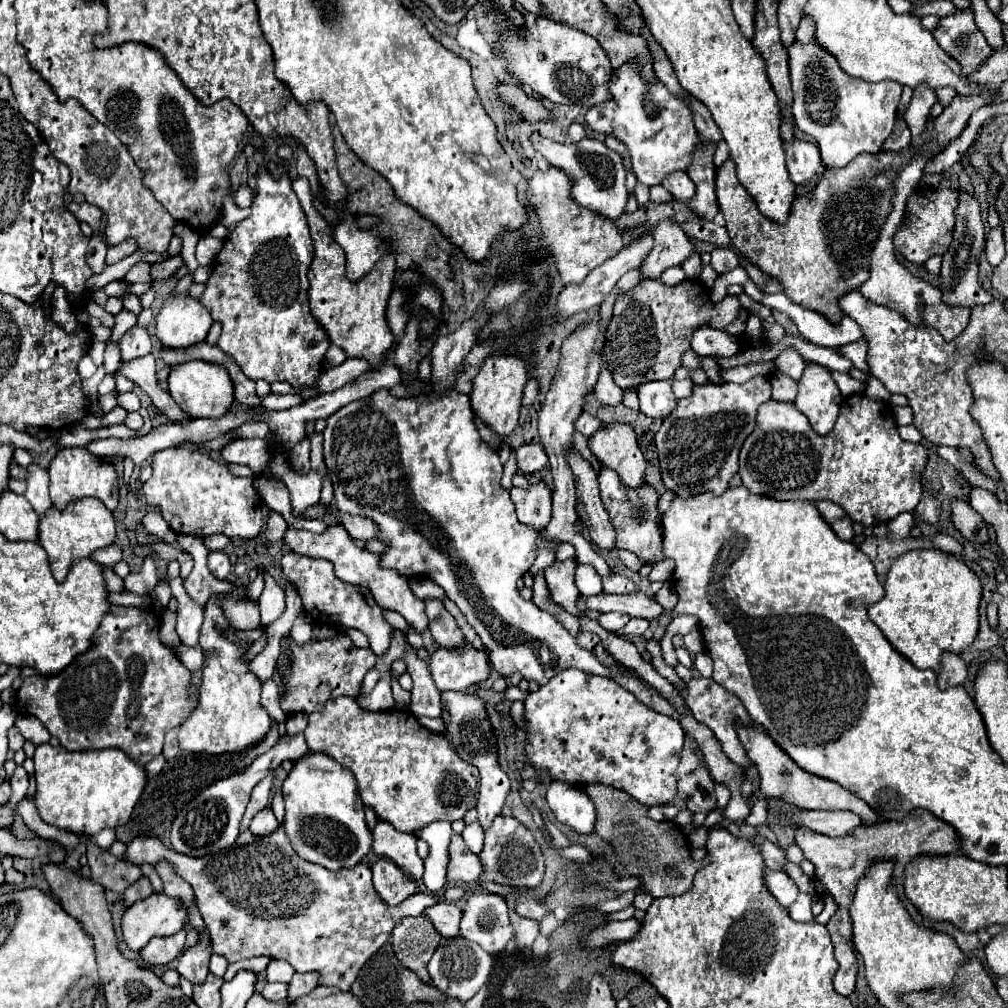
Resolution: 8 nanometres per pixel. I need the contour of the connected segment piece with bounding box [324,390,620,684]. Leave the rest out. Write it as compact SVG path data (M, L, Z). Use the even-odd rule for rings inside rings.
M378 390L378 394L372 394L370 398L364 398L364 400L358 400L358 402L350 402L342 410L338 410L336 414L332 414L328 418L328 424L326 424L326 430L324 430L324 460L326 460L328 476L330 476L332 486L334 486L334 496L336 496L334 504L338 506L338 510L370 518L376 524L376 528L378 528L378 532L376 532L378 540L388 546L388 550L384 554L380 554L380 566L382 568L392 568L392 570L400 572L400 576L406 576L406 578L422 574L422 576L428 576L430 580L434 580L446 592L446 596L462 610L462 614L466 616L470 626L482 638L484 648L490 654L490 664L496 668L496 672L500 676L512 676L514 672L520 672L526 680L538 680L538 684L546 684L558 670L566 670L566 668L572 668L572 666L580 668L580 670L584 670L588 674L598 674L598 676L606 676L606 678L614 678L614 676L620 674L620 664L618 664L616 670L612 670L612 666L606 666L604 662L600 662L592 650L586 650L584 646L578 646L576 638L570 636L570 632L554 616L550 616L548 612L540 610L534 602L522 600L522 596L518 594L516 580L520 576L524 576L528 572L528 568L532 566L540 532L536 532L530 526L518 522L510 492L500 486L500 478L502 478L500 458L480 438L478 428L474 424L474 414L472 414L472 408L468 404L468 396L466 394L460 394L460 392L452 390L450 394L444 394L442 398L432 394L432 392L430 394L412 396L412 398L394 398L394 396L390 396L388 390Z

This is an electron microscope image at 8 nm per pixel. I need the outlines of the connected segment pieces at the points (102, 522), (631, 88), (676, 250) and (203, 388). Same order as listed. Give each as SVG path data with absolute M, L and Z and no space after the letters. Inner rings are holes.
M82 498L82 502L72 502L64 512L50 508L46 516L40 518L40 546L46 550L50 558L52 574L58 582L66 580L70 566L80 558L92 556L96 550L114 544L116 538L116 522L112 512L102 506L96 498Z
M626 62L612 70L608 82L612 98L586 110L586 126L594 132L618 138L628 148L632 158L632 172L636 174L638 182L644 186L656 186L668 174L688 170L700 138L694 126L690 102L684 96L672 94L656 76L652 76L652 80L644 80L640 72L642 68L638 62ZM648 96L656 110L654 116L650 116L644 108L644 100Z
M662 220L652 236L656 246L638 268L642 280L658 280L666 268L680 266L682 260L694 252L688 236L680 230L678 224L670 220Z
M190 360L170 368L168 374L168 392L174 402L192 418L218 418L224 416L234 402L234 386L226 368L210 362Z

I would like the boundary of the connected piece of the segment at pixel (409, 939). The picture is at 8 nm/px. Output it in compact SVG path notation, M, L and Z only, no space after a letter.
M426 916L418 918L404 918L400 924L396 924L390 944L394 948L396 958L410 968L422 982L430 982L426 964L432 958L434 950L440 944L440 934L434 930L430 920Z

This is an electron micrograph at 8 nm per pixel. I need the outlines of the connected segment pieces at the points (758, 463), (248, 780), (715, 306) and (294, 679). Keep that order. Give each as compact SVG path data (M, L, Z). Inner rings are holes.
M854 394L842 402L836 426L826 436L816 434L808 418L794 404L768 400L758 408L756 428L740 450L738 474L752 494L774 500L830 500L838 504L852 522L876 526L896 518L900 512L912 512L916 508L922 496L920 476L926 468L926 460L928 450L922 444L904 442L898 436L892 406L872 400L866 394Z
M284 736L282 740L278 740L266 754L262 754L260 758L256 758L246 770L230 774L226 778L220 778L218 782L214 782L212 786L208 786L206 790L202 790L202 794L196 794L174 818L172 828L170 828L170 842L172 848L180 854L186 856L206 856L210 852L218 852L226 846L232 846L240 834L240 820L244 816L246 804L250 802L250 794L252 788L274 768L278 768L284 760L298 760L302 756L306 756L310 750L306 746L304 736L294 736L288 738Z
M688 280L686 284L666 286L666 284L638 284L628 294L620 294L614 304L614 316L608 324L606 346L604 346L604 360L608 370L614 376L614 382L624 390L638 390L640 384L654 382L654 380L672 380L676 368L682 366L682 356L690 350L690 340L694 330L702 326L710 328L726 328L730 322L738 318L738 312L744 308L738 296L724 296L722 302L710 300L710 288L706 288L700 280Z
M336 634L334 638L326 640L308 640L302 646L288 638L288 658L292 666L286 682L280 688L280 708L290 716L298 712L318 712L336 696L358 698L364 674L376 662L376 656L370 648L356 648L346 634Z

